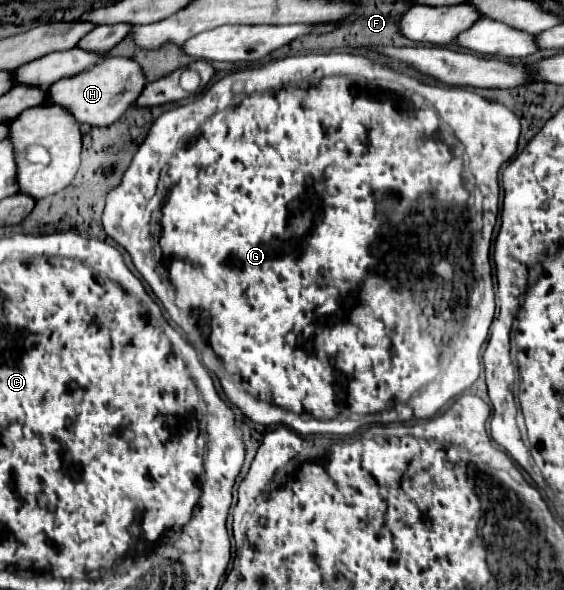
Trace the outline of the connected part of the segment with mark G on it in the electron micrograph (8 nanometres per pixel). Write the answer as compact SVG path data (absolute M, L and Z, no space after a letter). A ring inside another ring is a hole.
M365 54L285 57L230 73L195 100L165 111L151 125L121 185L109 191L103 209L103 229L117 245L125 247L169 317L201 353L205 367L219 377L227 399L253 423L285 425L299 435L349 435L373 423L431 419L451 399L465 393L481 373L479 353L495 315L489 249L499 211L499 169L515 155L519 131L517 115L505 105L489 103L469 89L423 83L419 77L394 72L389 65L373 61ZM453 158L461 162L463 180L473 185L476 217L467 203L469 189L461 183L461 169L451 165L455 163Z

